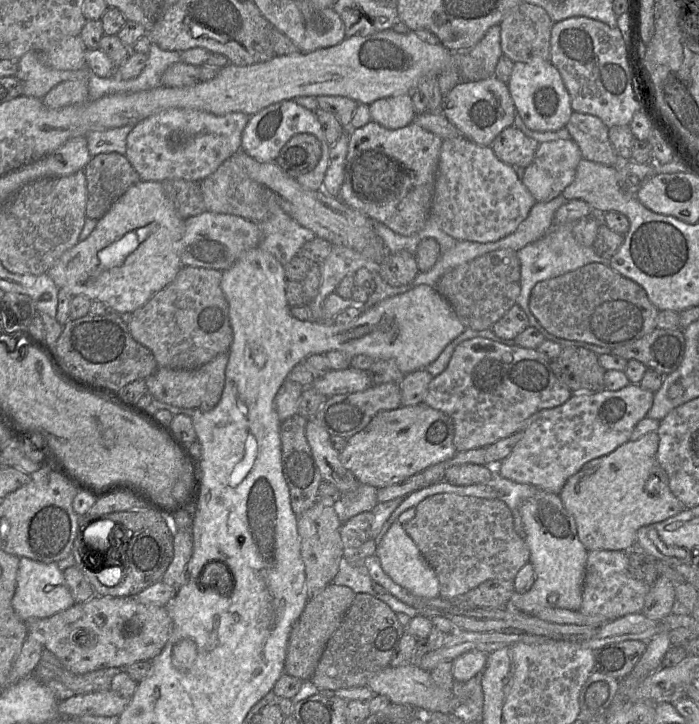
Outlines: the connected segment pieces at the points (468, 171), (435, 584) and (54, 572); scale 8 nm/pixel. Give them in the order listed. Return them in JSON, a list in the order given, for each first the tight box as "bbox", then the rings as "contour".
[{"bbox":[430,135,536,243],"contour":[[[460,135],[444,139],[440,149],[430,217],[457,241],[488,243],[512,233],[527,217],[536,201],[514,167],[499,160],[489,146],[481,146]]]},{"bbox":[375,520,439,598],"contour":[[[398,520],[390,526],[378,543],[375,555],[379,559],[383,571],[395,583],[413,595],[424,598],[439,597],[439,580],[437,574],[421,554],[413,540],[407,535]]]},{"bbox":[12,557,75,621],"contour":[[[20,557],[16,580],[12,607],[16,615],[23,621],[30,618],[48,618],[75,604],[63,571],[58,568],[57,563],[42,563],[27,557]]]}]

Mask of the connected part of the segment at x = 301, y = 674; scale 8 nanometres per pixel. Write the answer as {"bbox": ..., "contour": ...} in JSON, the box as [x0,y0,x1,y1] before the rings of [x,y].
{"bbox":[284,583,355,681],"contour":[[[329,583],[308,600],[300,617],[294,623],[289,636],[284,673],[303,681],[311,679],[328,640],[340,626],[353,603],[355,595],[353,590],[347,586]]]}

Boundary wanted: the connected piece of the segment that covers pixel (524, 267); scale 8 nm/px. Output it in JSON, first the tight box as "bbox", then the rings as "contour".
{"bbox":[516,225,613,356],"contour":[[[554,225],[554,227],[552,227],[541,238],[518,250],[517,255],[521,266],[521,290],[516,304],[519,305],[527,315],[530,326],[537,329],[537,331],[539,331],[545,339],[555,342],[561,345],[561,347],[584,348],[592,351],[598,356],[602,354],[610,354],[611,349],[613,348],[600,347],[586,342],[565,340],[550,334],[541,326],[529,308],[531,291],[538,282],[556,278],[590,263],[601,263],[608,265],[609,259],[599,256],[595,252],[593,246],[586,247],[577,243],[570,225]]]}

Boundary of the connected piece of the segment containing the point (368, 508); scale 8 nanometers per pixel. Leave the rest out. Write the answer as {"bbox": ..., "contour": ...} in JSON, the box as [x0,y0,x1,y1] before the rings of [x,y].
{"bbox":[333,484,377,523],"contour":[[[359,484],[356,490],[342,494],[333,507],[341,523],[345,523],[360,513],[371,512],[377,504],[377,488]]]}

